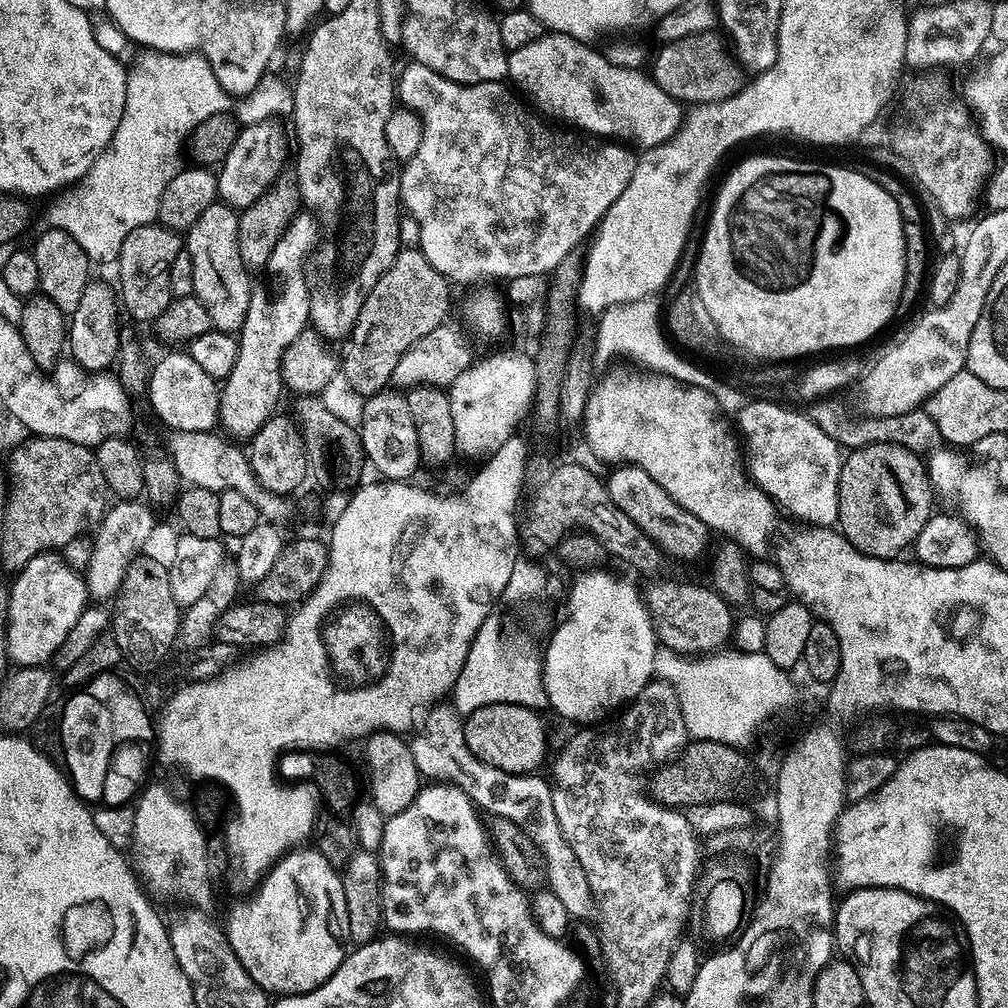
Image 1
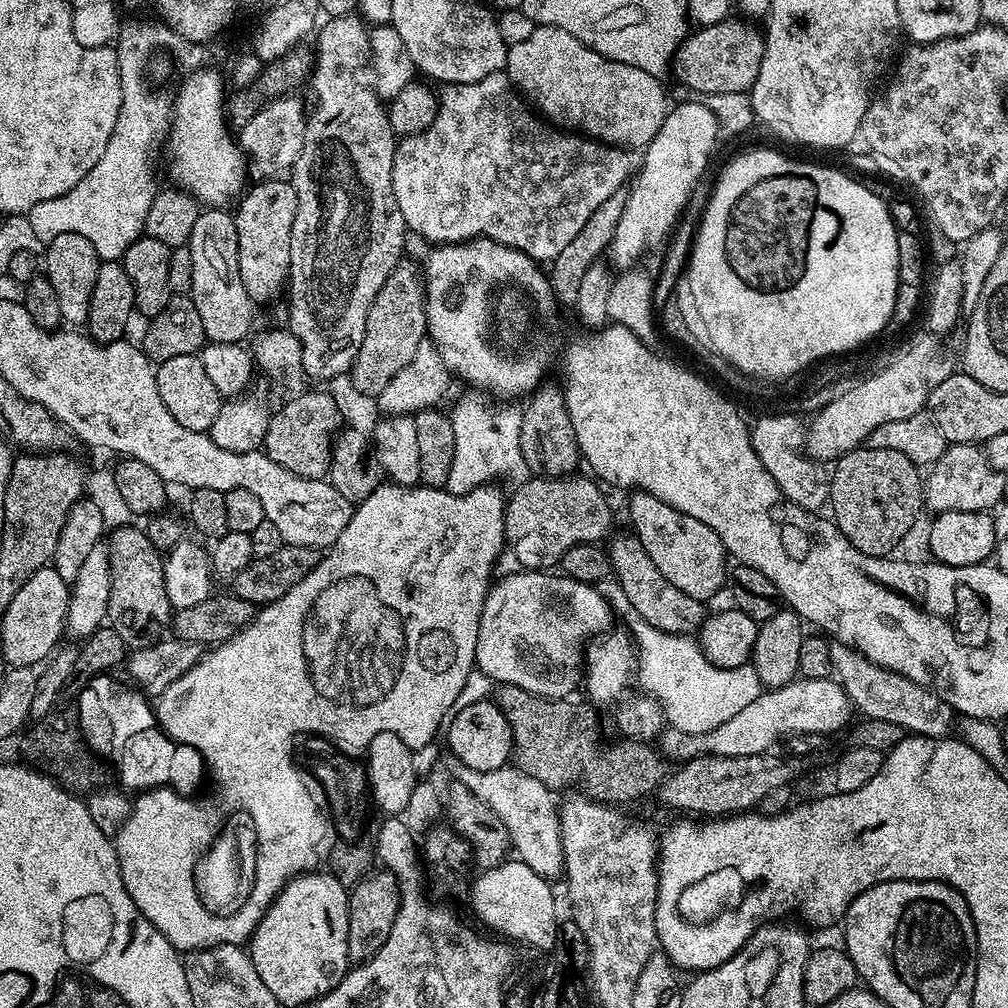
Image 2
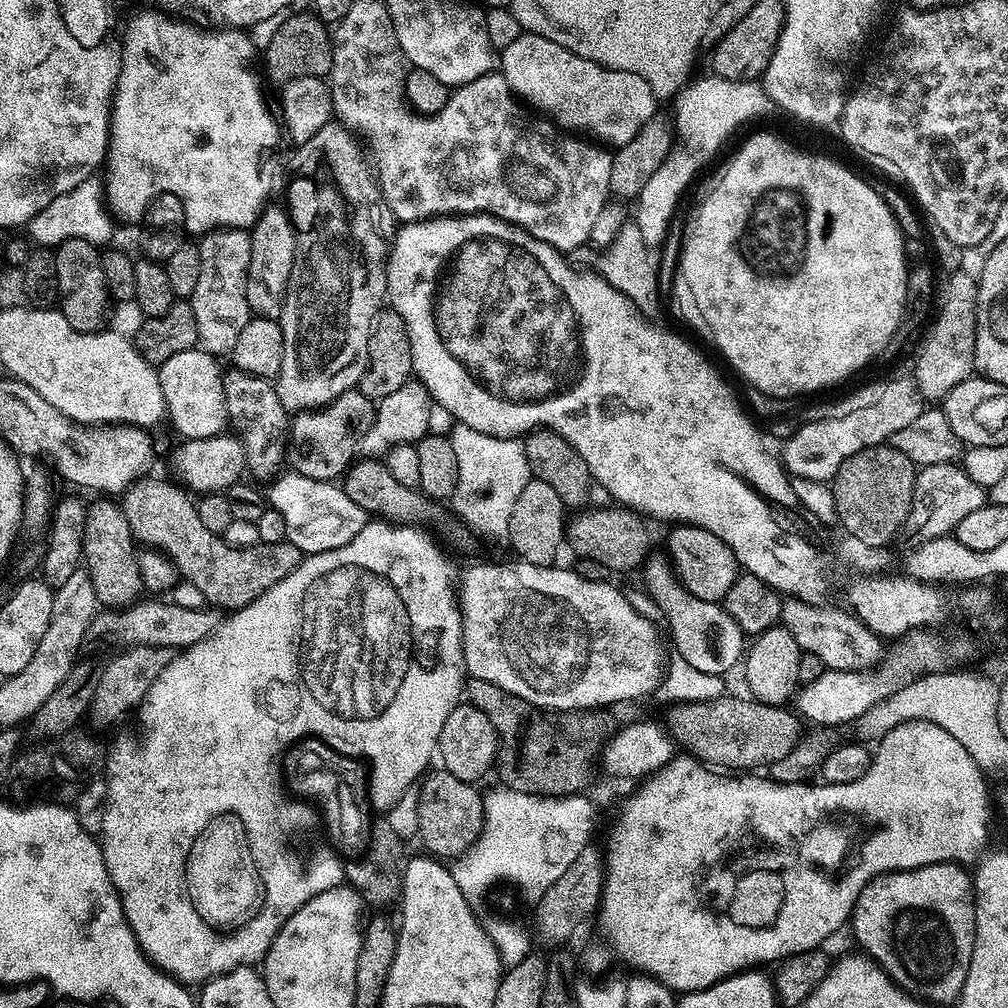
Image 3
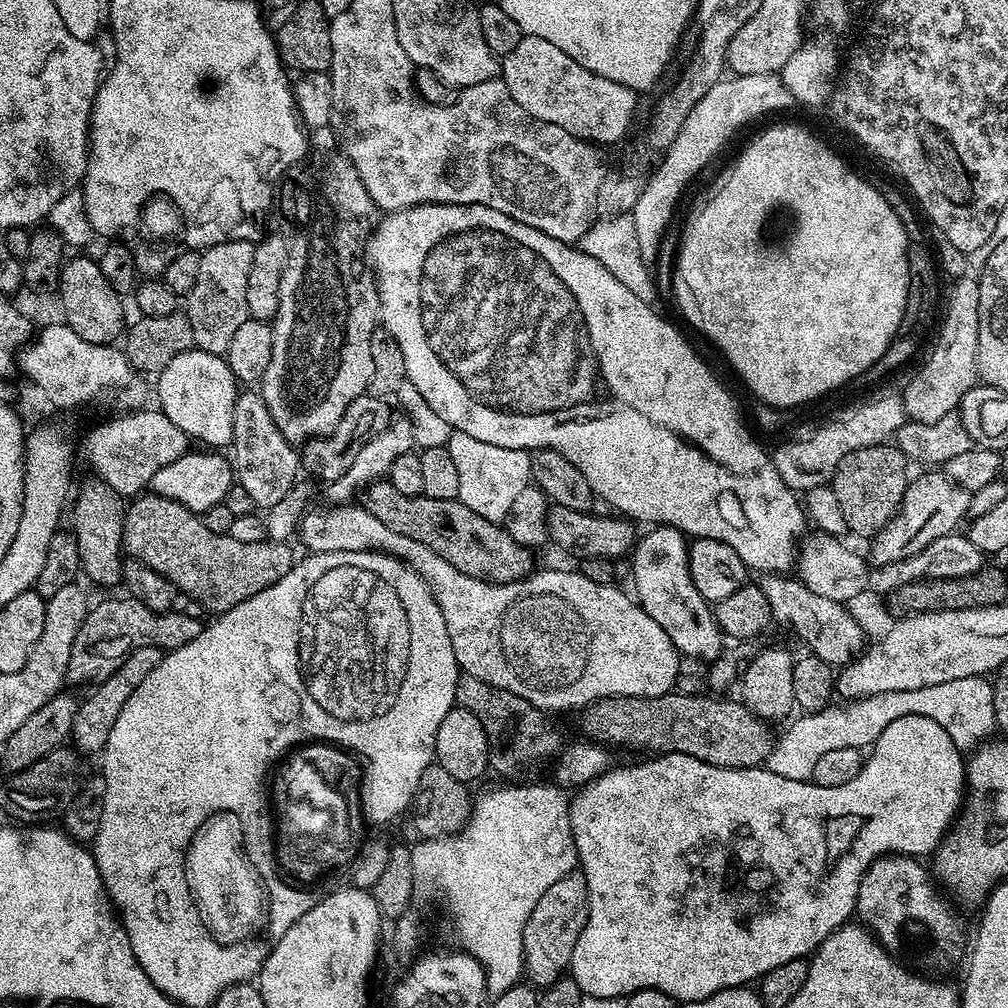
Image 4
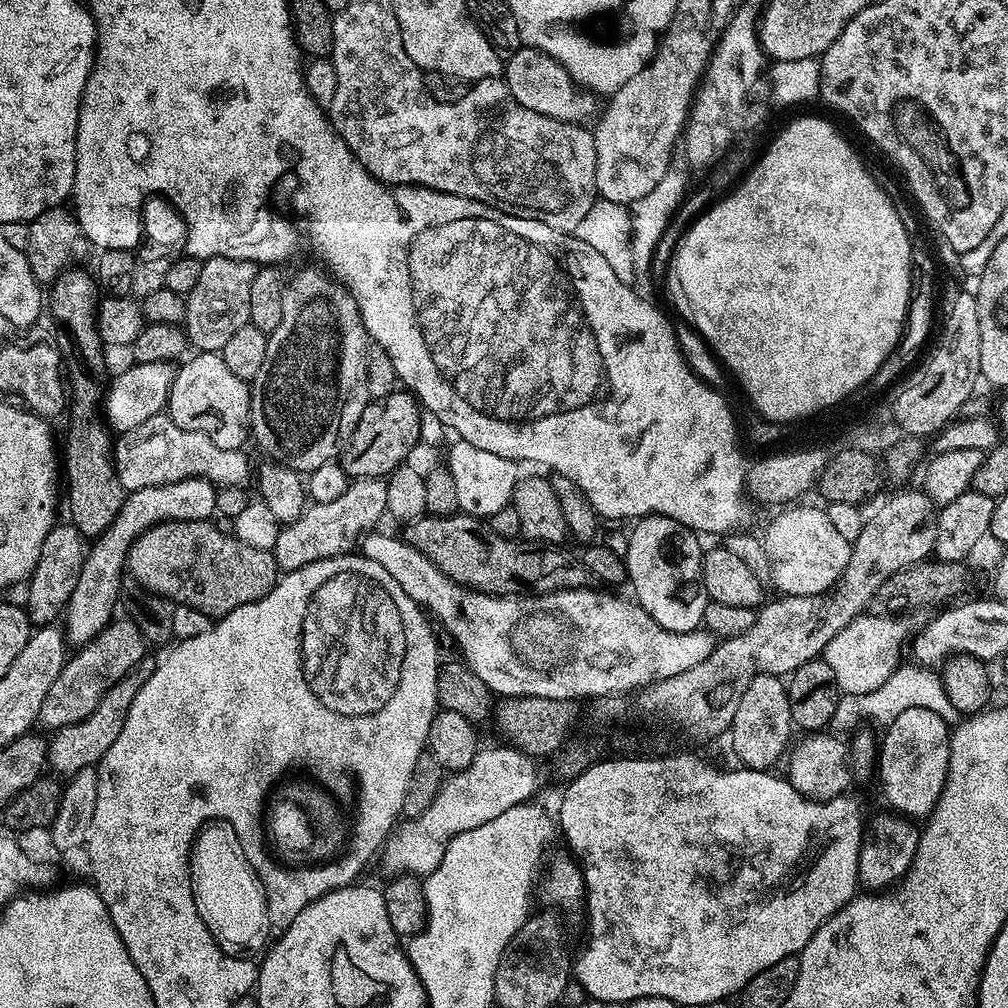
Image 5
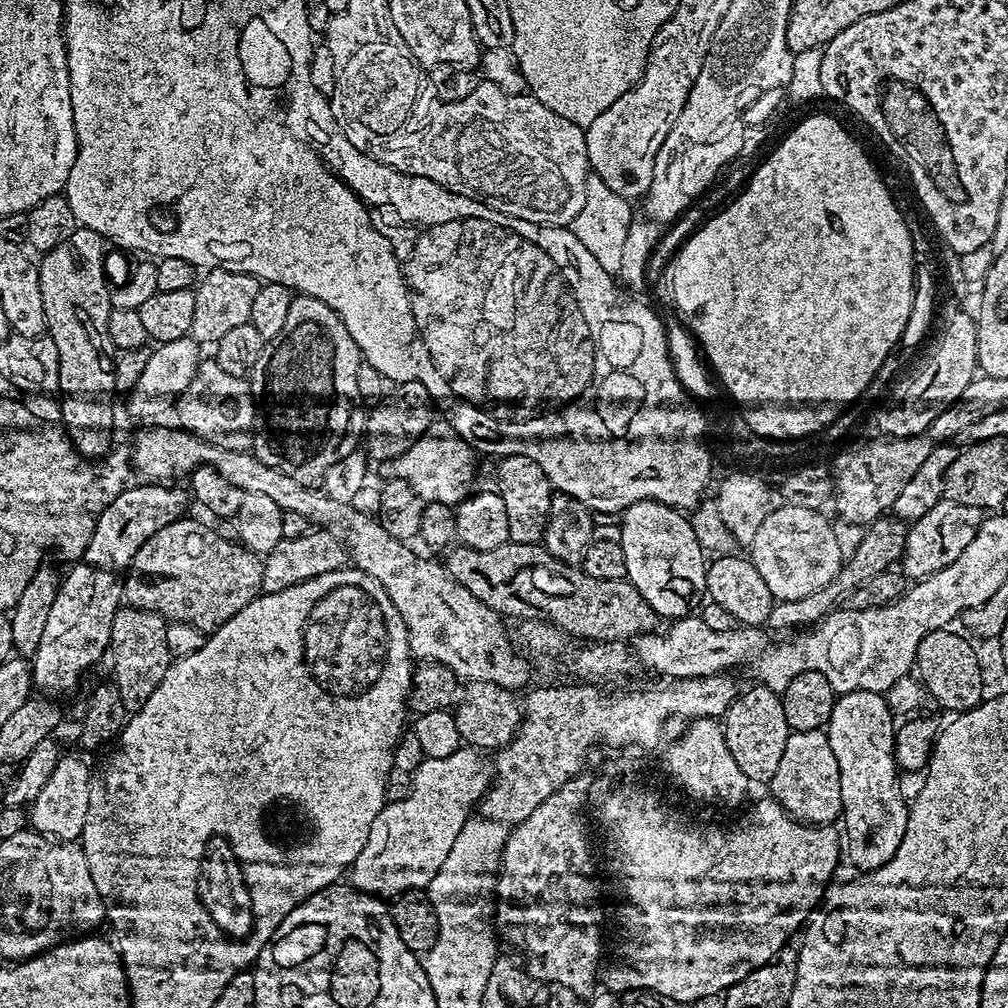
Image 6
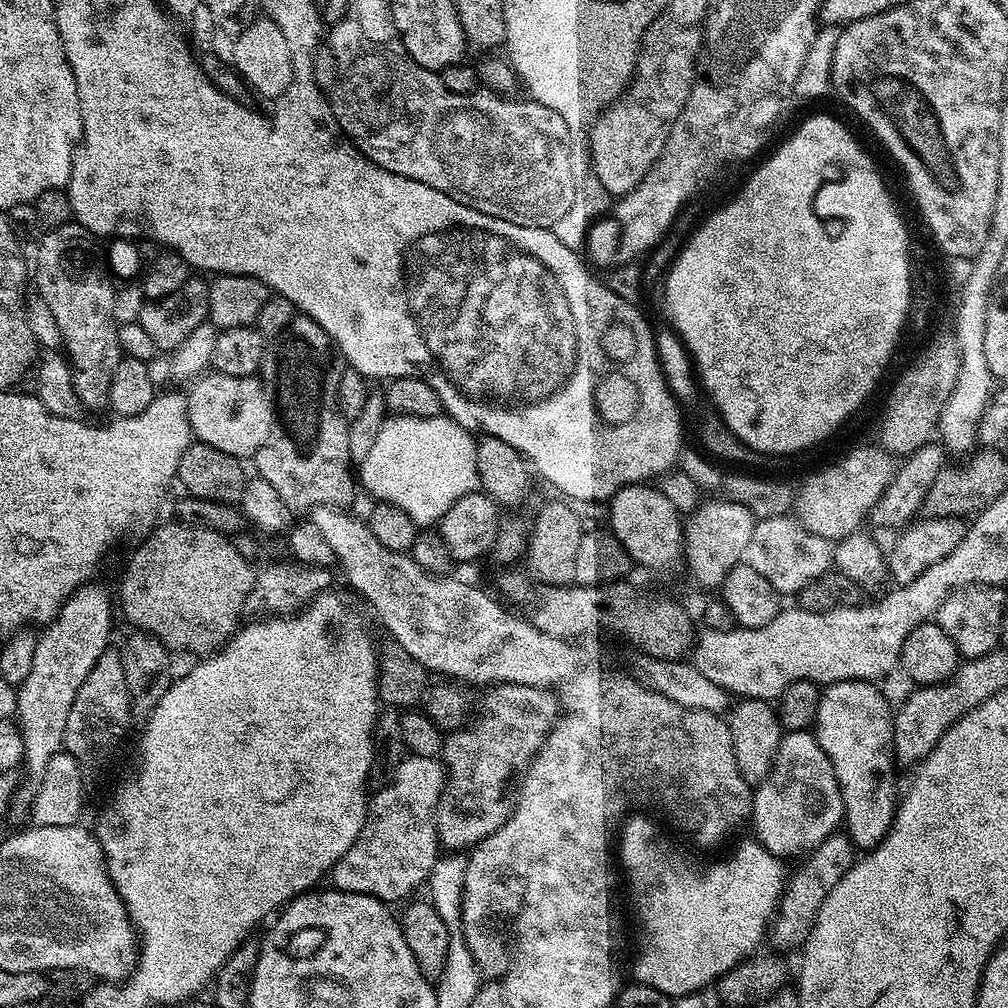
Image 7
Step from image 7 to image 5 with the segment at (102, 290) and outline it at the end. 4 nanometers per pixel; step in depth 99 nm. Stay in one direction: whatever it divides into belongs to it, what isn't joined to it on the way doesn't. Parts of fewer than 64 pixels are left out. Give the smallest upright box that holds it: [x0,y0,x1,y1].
[50,266,126,538]

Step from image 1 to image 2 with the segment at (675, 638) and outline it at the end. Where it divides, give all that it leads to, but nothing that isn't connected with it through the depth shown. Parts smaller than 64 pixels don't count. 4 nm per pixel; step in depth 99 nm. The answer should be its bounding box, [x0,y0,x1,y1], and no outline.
[606,534,706,636]

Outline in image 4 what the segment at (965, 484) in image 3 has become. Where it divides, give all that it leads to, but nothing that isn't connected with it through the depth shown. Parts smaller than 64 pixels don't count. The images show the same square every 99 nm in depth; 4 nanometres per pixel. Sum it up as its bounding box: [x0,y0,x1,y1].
[870,470,971,565]

